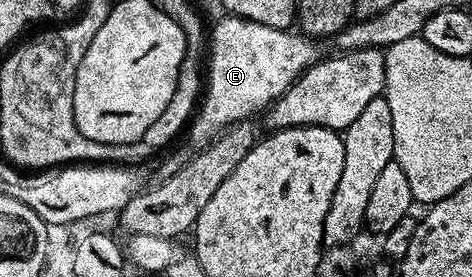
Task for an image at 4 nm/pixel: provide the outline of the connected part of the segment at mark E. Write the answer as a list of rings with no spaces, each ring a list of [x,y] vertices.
[[[222,16],[218,23],[214,26],[214,31],[209,31],[208,34],[208,62],[210,58],[210,68],[208,64],[208,73],[204,78],[204,97],[200,102],[200,109],[193,115],[192,121],[188,126],[188,134],[190,132],[190,138],[195,142],[195,147],[201,148],[208,143],[213,142],[215,138],[218,137],[222,131],[227,130],[230,126],[236,125],[238,122],[245,122],[247,120],[253,119],[256,114],[265,111],[267,108],[273,106],[274,101],[284,93],[284,91],[298,79],[301,74],[309,68],[309,66],[315,66],[318,61],[320,61],[320,53],[318,54],[319,43],[315,39],[301,33],[295,32],[293,29],[289,30],[277,30],[276,28],[268,28],[268,24],[256,24],[252,20],[247,18],[235,18],[233,16]]]

